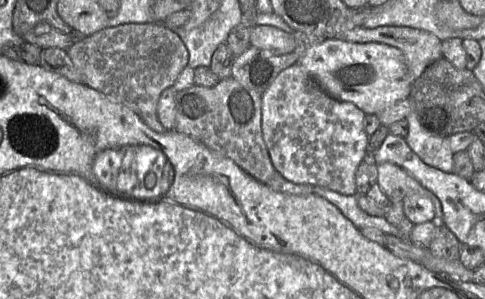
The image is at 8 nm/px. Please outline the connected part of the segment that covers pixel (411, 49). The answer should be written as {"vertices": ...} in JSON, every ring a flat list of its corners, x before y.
{"vertices":[[356,26,351,30,339,33,331,39,355,43,382,43,398,48,404,54,411,83,414,83,431,63,443,57,442,41,439,38,429,32,404,26,382,26,373,29]]}

